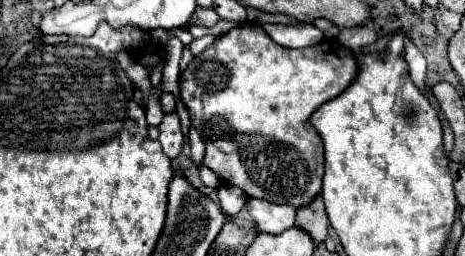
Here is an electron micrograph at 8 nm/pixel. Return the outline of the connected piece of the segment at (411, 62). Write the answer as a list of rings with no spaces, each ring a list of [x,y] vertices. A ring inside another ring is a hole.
[[[398,31],[392,35],[395,36],[399,34],[404,38],[404,57],[408,63],[410,78],[420,92],[429,100],[437,114],[439,114],[440,104],[432,91],[425,84],[427,61],[407,34]]]

